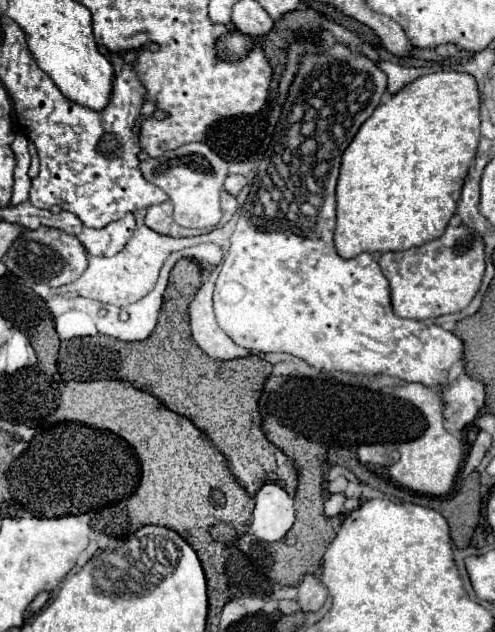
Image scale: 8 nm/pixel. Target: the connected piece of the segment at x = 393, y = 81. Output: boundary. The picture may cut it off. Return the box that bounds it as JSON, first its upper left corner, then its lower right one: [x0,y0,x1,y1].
[376,62,428,94]

